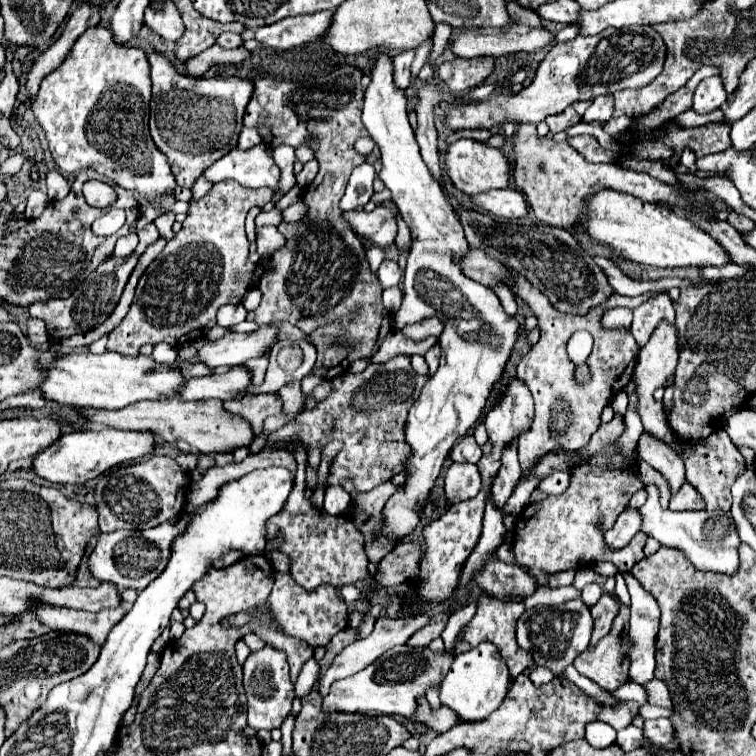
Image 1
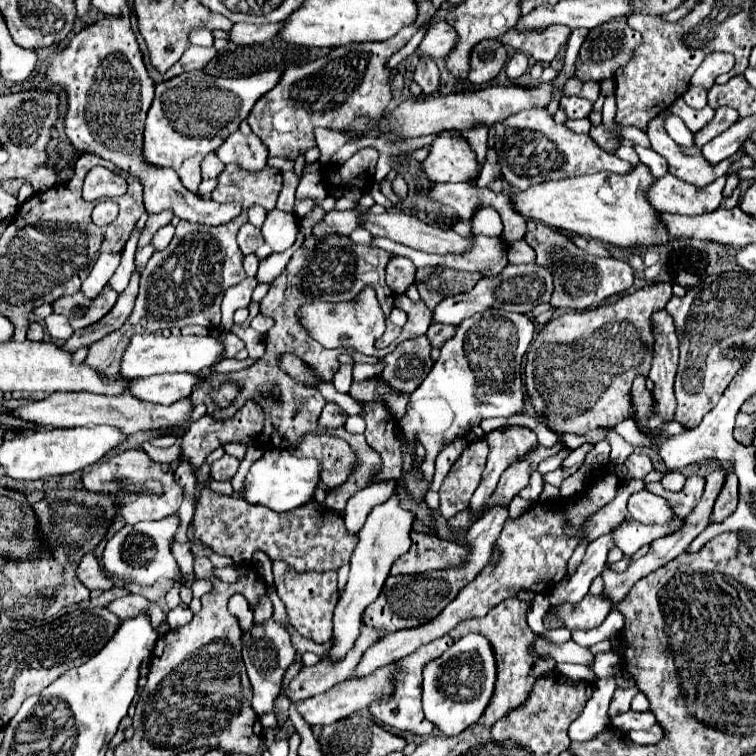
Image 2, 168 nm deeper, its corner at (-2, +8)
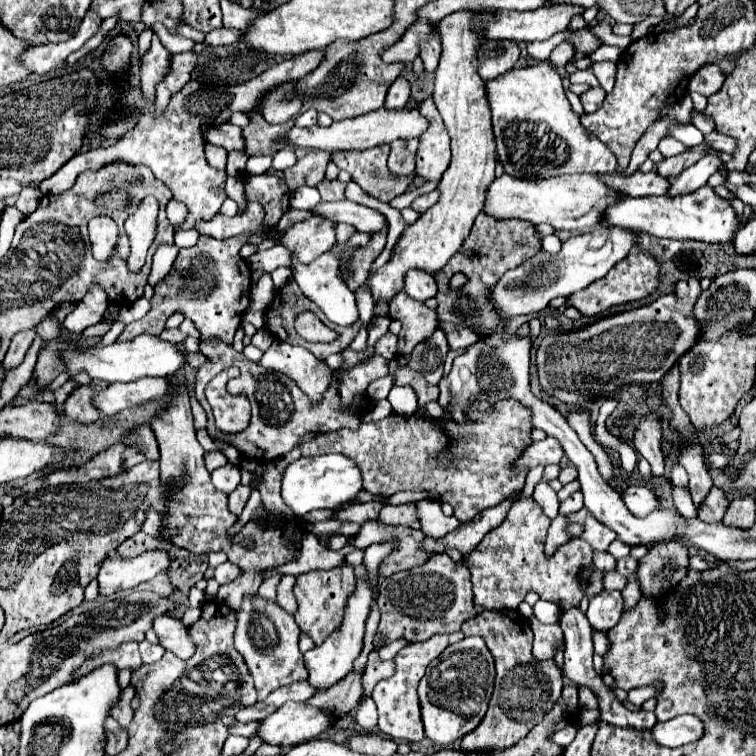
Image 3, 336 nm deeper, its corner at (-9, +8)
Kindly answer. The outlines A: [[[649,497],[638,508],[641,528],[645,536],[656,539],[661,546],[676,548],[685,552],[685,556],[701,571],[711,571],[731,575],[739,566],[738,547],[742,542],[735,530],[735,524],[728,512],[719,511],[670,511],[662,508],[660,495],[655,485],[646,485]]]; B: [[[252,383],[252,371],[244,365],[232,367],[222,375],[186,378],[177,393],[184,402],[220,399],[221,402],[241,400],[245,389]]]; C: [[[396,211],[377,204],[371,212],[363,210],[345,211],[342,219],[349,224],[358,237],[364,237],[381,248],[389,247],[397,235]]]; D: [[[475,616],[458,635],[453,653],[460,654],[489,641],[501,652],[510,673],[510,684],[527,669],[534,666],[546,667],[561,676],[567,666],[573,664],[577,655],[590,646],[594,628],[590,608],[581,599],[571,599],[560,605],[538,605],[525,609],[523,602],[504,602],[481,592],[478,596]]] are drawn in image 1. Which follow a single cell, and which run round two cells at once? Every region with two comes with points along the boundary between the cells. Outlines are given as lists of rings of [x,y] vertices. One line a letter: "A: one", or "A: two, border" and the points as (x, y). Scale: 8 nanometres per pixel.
A: one
B: one
C: one
D: two, border (526, 609), (517, 620), (515, 640), (532, 657), (534, 665)

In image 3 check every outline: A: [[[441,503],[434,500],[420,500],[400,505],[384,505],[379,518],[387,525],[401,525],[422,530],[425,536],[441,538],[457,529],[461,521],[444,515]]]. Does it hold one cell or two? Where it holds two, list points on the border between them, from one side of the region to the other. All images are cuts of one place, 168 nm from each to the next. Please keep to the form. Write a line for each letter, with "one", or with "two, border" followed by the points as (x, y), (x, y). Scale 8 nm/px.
A: two, border (416, 502), (417, 517), (421, 529)

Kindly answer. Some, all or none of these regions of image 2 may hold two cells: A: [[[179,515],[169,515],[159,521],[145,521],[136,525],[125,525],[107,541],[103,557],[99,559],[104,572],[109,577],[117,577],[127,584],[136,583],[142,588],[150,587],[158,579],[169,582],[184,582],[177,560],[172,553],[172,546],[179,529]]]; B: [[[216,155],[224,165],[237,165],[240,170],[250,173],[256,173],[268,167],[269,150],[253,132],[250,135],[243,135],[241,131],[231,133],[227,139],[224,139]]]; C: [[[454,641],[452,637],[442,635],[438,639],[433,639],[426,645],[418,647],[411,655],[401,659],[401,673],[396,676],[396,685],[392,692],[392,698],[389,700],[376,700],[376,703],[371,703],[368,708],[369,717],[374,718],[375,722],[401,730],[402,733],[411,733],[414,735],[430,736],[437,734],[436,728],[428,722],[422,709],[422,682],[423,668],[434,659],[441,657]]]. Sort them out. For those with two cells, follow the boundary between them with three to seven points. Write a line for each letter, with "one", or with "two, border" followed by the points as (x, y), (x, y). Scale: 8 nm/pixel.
A: one
B: one
C: one

